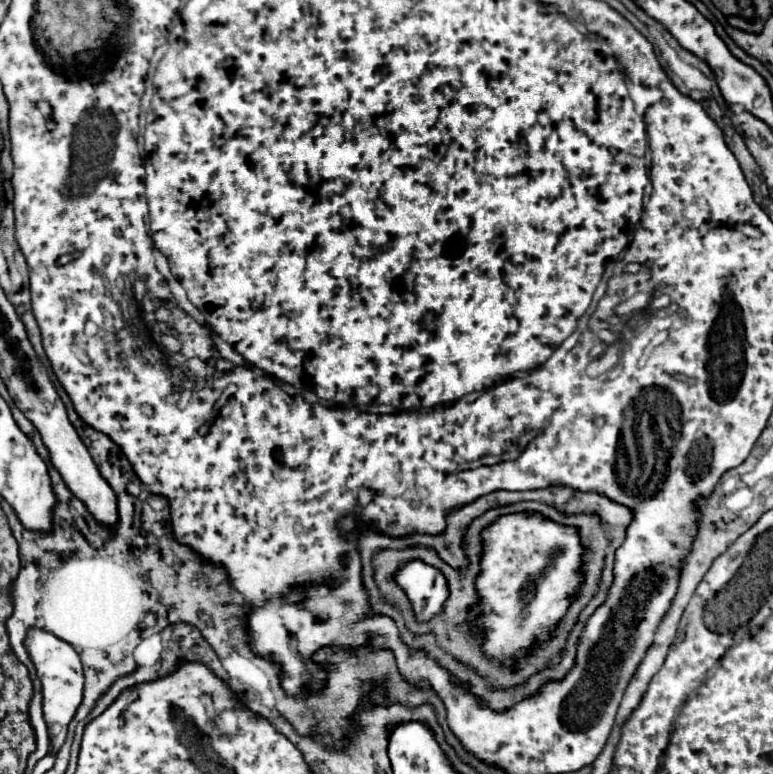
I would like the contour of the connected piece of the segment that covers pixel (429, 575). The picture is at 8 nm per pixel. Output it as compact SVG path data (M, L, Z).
M410 560L402 564L392 574L392 580L412 602L412 610L418 622L430 622L436 618L442 612L446 598L450 596L446 576L424 560Z

